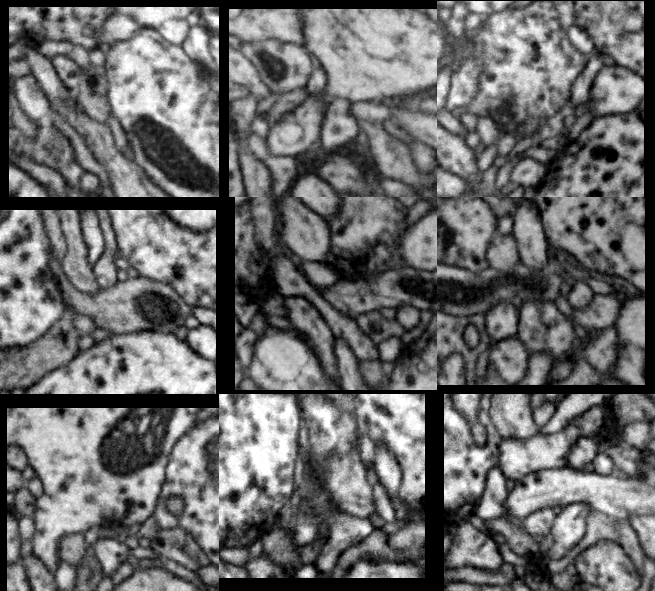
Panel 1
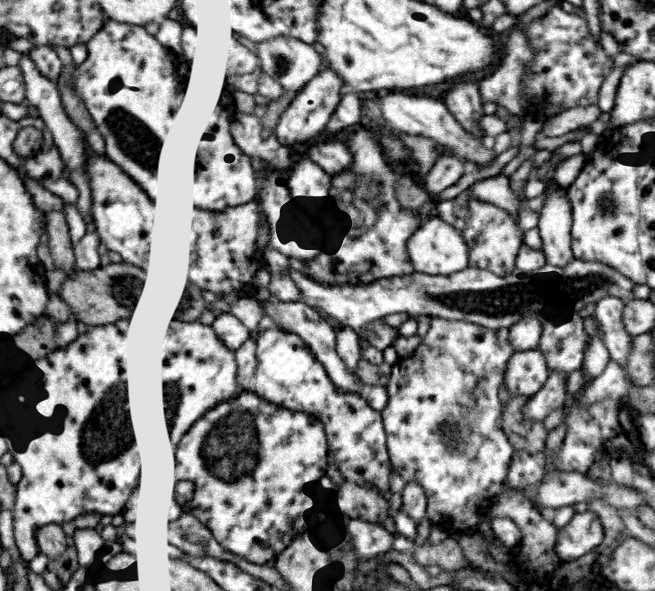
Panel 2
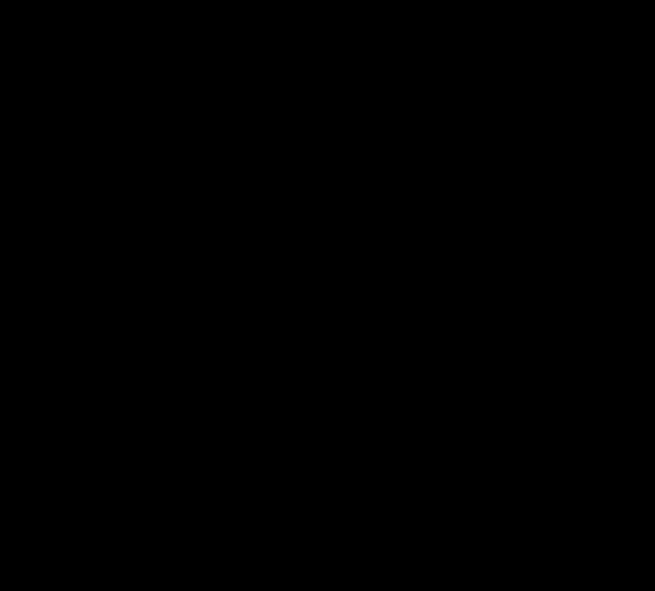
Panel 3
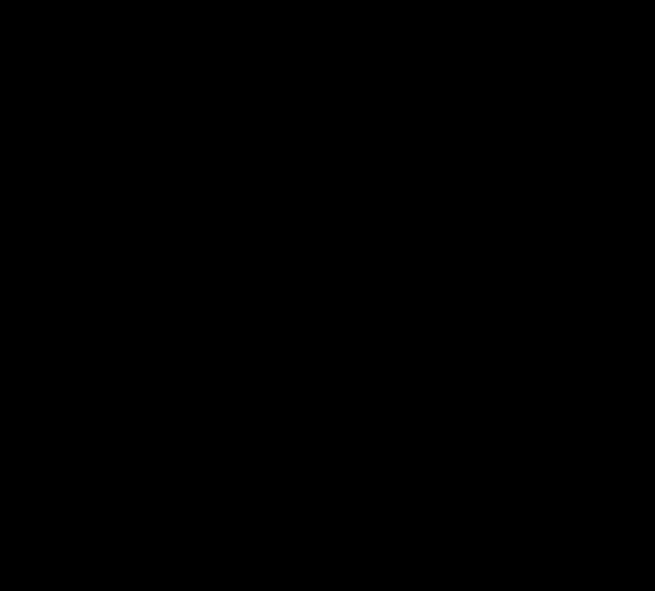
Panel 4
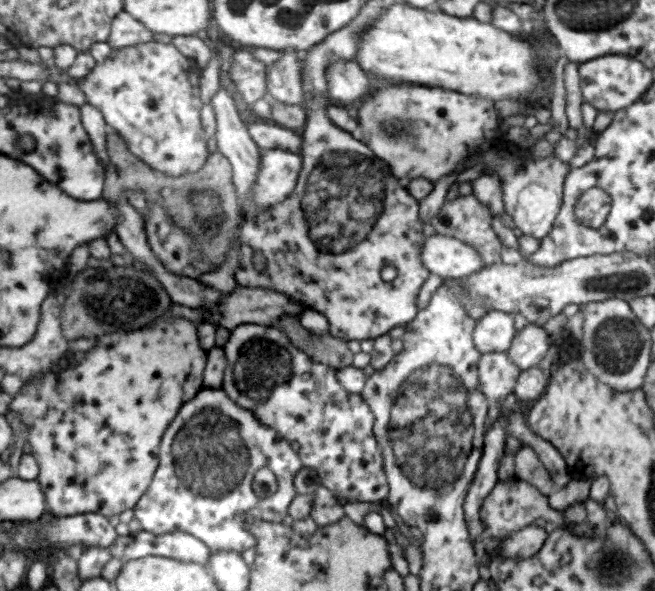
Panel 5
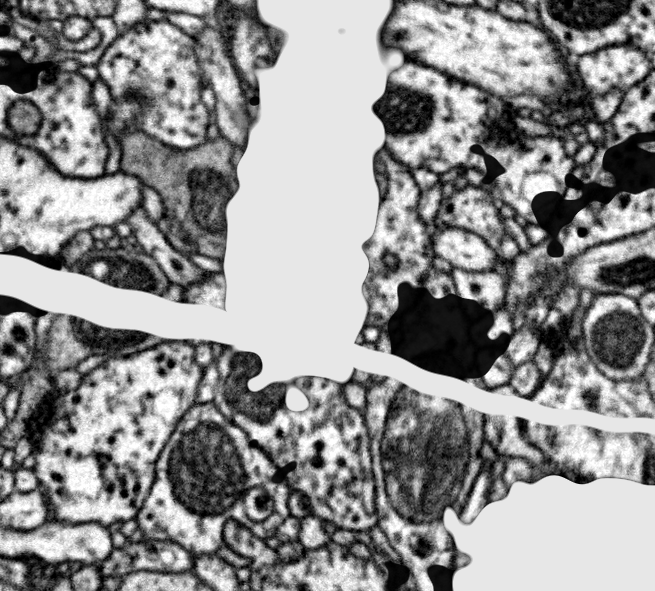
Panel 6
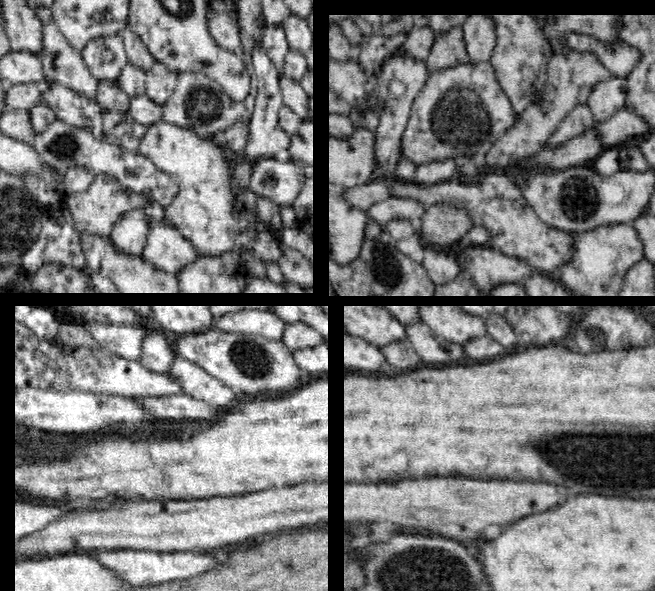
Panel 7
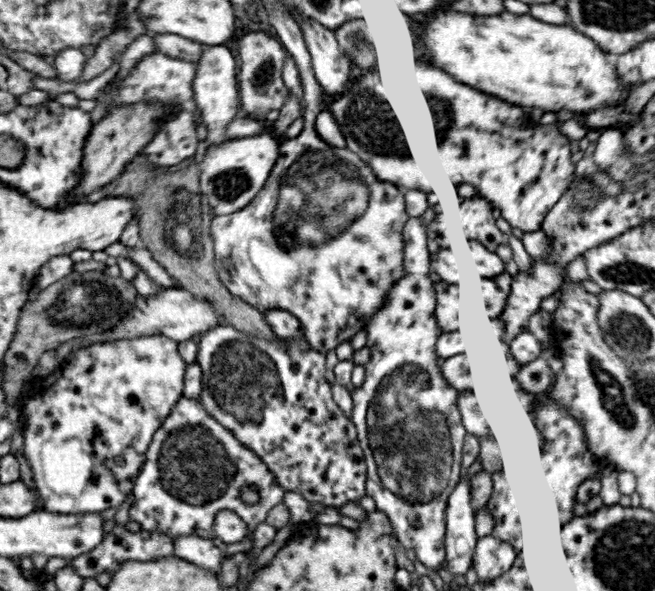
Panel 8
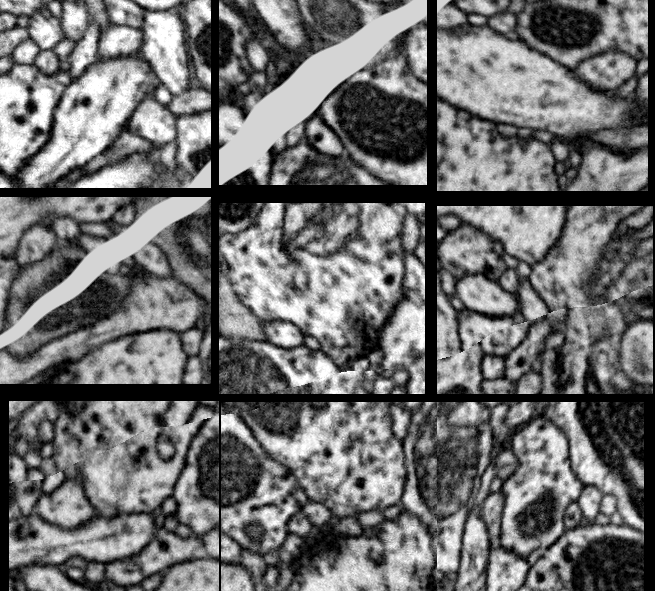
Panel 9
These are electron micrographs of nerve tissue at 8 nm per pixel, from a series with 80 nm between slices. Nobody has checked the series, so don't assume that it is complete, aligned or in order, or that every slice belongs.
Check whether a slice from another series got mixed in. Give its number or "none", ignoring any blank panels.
7

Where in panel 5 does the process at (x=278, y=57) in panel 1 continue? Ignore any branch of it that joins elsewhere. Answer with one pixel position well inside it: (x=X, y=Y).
(x=284, y=78)

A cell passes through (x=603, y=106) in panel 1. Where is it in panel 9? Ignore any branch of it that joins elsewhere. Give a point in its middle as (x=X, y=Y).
(x=607, y=70)

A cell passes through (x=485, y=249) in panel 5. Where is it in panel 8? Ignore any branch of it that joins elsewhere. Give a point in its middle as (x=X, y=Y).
(x=469, y=221)

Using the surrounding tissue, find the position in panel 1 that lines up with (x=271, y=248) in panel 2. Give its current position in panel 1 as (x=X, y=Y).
(x=271, y=243)

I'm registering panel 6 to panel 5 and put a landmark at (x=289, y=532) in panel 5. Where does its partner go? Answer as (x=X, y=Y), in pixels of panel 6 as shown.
(x=284, y=556)

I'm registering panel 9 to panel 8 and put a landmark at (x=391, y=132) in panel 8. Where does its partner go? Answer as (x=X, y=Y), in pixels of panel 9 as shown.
(x=390, y=130)

